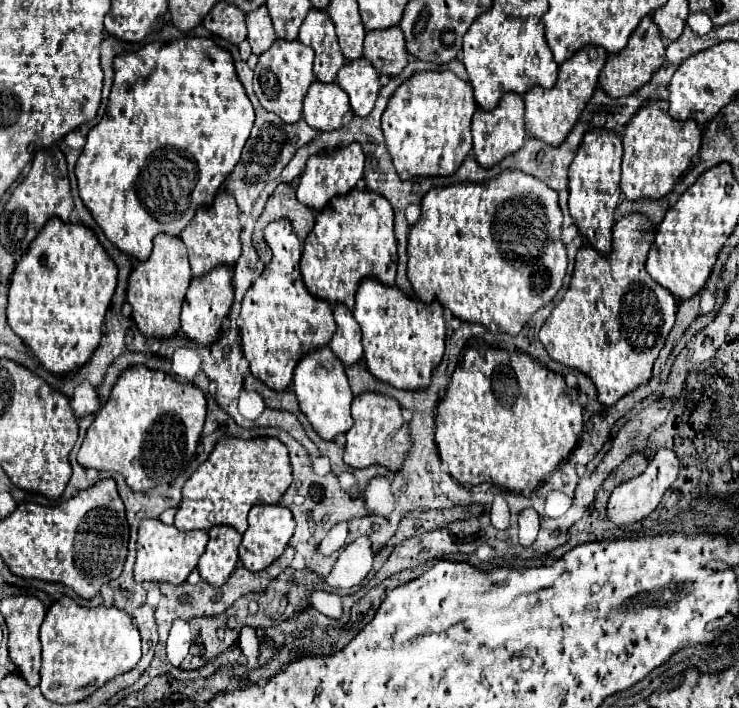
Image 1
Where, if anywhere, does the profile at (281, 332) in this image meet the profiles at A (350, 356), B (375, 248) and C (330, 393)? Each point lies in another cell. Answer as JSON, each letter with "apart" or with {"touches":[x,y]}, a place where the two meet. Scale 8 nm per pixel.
{"A":{"touches":[335,325]},"B":{"touches":[304,283]},"C":{"touches":[300,359]}}

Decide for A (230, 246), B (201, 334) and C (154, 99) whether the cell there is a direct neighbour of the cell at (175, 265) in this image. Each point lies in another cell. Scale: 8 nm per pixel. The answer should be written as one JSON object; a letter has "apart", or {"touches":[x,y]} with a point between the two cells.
{"A":{"touches":[187,256]},"B":{"touches":[183,302]},"C":{"touches":[153,242]}}

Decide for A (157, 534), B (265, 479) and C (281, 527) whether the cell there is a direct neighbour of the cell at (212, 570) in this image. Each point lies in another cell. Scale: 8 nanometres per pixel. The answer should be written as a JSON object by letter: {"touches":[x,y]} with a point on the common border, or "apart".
{"A":{"touches":[204,550]},"B":{"touches":[225,525]},"C":{"touches":[239,546]}}

